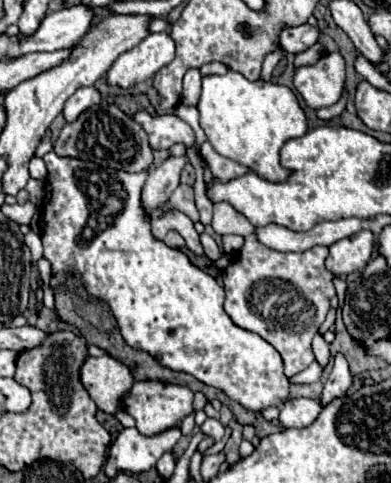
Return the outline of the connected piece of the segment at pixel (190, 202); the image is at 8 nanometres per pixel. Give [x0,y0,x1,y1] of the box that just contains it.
[152,184,198,222]

